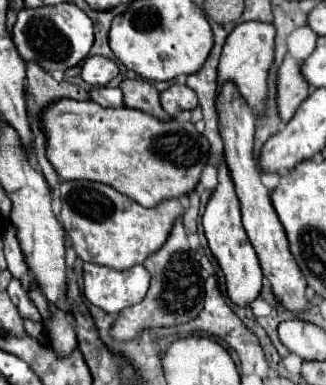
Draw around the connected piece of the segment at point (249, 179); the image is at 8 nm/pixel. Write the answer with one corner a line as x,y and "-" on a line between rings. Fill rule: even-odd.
225,83
221,87
221,97
215,101
217,105
217,115
221,123
221,137
225,143
225,163
231,171
237,197
241,201
241,211
243,211
243,227
249,235
251,245
255,247
257,257
261,257
261,271
263,277
271,283
273,293
281,305
285,305
289,311
303,311
307,307
307,297
305,297
305,279
303,273
299,271
291,251
289,243
285,237
285,229
271,205
269,189
261,183
261,171
257,167
257,161
253,157
253,135
255,135
255,115
253,111
245,105
245,99
237,95
237,89
233,83

